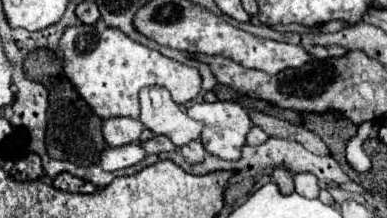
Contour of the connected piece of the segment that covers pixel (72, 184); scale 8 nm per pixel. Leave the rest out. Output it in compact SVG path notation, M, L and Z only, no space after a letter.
M60 173L60 175L56 175L52 185L54 185L56 189L62 189L62 191L72 191L72 193L94 193L94 191L98 191L92 183L82 181L80 177L70 175L70 173Z

